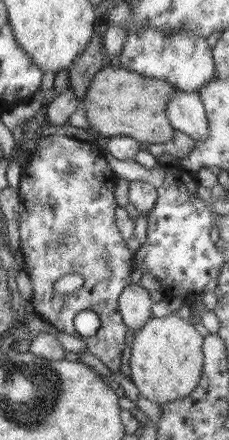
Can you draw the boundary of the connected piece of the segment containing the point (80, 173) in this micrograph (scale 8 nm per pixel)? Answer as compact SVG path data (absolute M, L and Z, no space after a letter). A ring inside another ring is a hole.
M55 133L41 137L36 141L35 148L36 151L31 155L30 160L27 162L26 166L23 168L23 172L20 174L20 188L17 189L17 194L19 195L20 200L20 210L18 211L20 245L18 250L22 252L22 256L24 258L24 270L26 274L28 274L33 286L32 297L30 300L32 308L34 309L34 313L36 313L45 322L52 324L54 328L57 328L59 331L64 331L66 334L76 334L77 336L78 334L75 332L73 323L74 318L82 310L92 310L93 312L96 312L96 314L100 316L100 328L98 328L98 332L95 334L94 338L84 338L84 343L88 346L88 351L92 352L96 358L102 360L109 370L120 371L122 364L122 350L124 350L124 346L126 346L127 326L120 317L120 312L118 311L118 300L120 299L124 288L131 283L132 271L135 267L135 255L132 255L132 252L130 252L126 247L127 244L124 242L117 228L116 218L114 218L117 208L114 192L115 183L118 177L116 177L116 174L114 174L114 172L109 168L104 154L95 142L89 143L81 139L76 139L75 137ZM64 274L80 274L80 276L82 276L84 279L84 302L78 302L78 300L76 300L76 291L74 291L74 302L67 302L67 294L62 294L54 289L54 282L56 282L58 278L62 278Z

